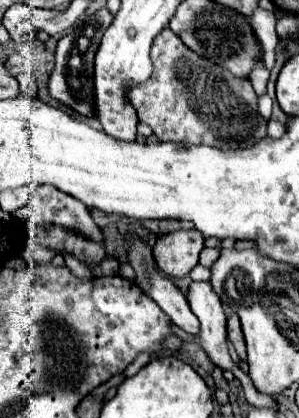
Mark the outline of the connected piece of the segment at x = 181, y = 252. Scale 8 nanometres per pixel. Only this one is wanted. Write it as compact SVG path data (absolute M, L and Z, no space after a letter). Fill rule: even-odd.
M192 229L158 237L152 253L162 273L172 279L182 279L188 277L190 271L198 265L198 255L202 247L204 237L196 229Z

